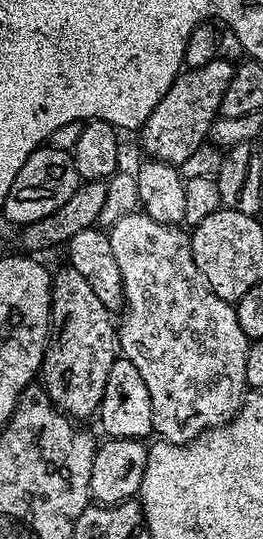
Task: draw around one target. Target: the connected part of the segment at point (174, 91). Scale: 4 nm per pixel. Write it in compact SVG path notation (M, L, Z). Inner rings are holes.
M217 57L210 65L181 70L170 85L166 97L154 105L154 113L138 132L144 155L173 165L182 164L200 146L206 143L208 130L220 115L222 93L230 85L234 67L227 59Z

